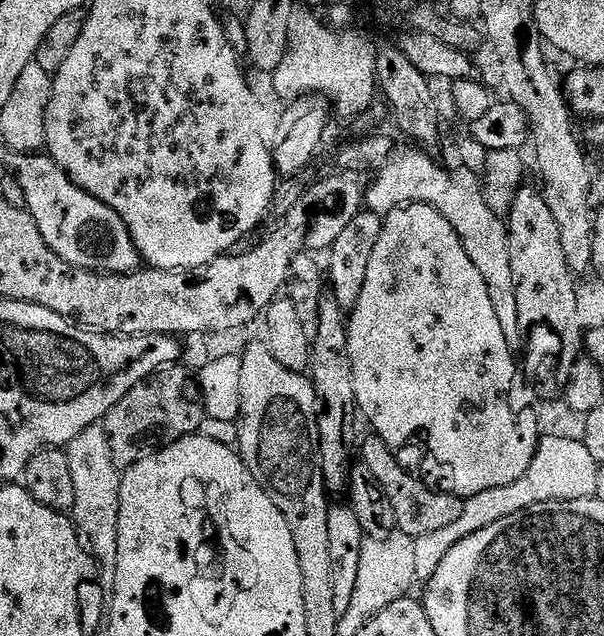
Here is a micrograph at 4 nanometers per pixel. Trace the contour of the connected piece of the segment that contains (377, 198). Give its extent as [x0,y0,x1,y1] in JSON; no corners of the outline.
[337,137,523,355]

